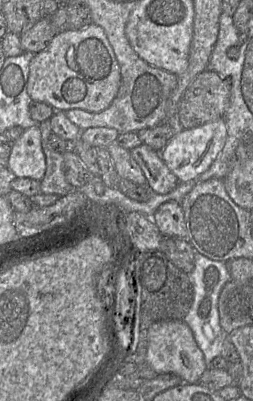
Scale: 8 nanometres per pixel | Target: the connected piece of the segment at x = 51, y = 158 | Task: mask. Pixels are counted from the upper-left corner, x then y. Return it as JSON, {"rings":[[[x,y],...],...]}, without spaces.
{"rings":[[[46,120],[38,124],[41,130],[42,148],[46,159],[46,171],[41,180],[40,192],[64,196],[74,190],[67,181],[64,173],[63,153],[53,151],[48,145],[48,138],[53,133],[50,121]]]}

